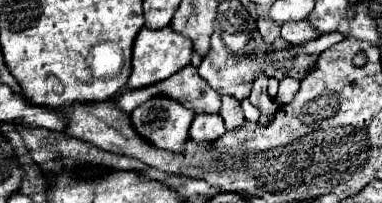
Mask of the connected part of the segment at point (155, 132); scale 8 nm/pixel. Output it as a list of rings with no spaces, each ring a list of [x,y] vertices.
[[[151,99],[131,115],[131,127],[157,149],[183,153],[189,139],[193,111],[169,99]]]

